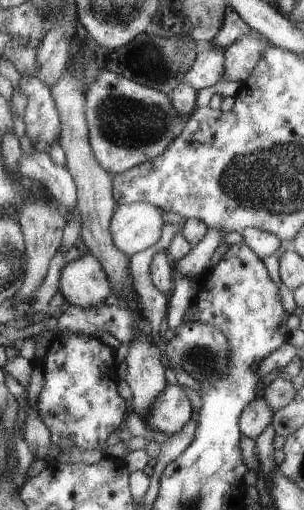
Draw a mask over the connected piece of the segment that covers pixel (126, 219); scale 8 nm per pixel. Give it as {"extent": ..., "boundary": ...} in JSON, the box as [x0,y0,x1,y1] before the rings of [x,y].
{"extent":[110,202,166,256],"boundary":[[[149,202],[122,204],[114,213],[110,227],[115,245],[128,256],[155,245],[166,223],[163,211]]]}

